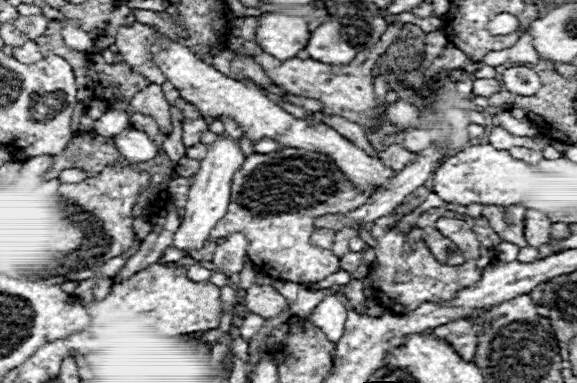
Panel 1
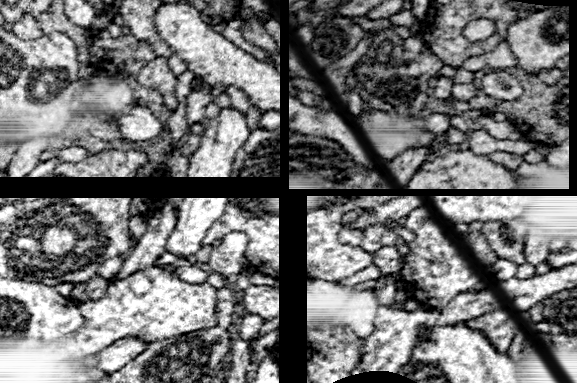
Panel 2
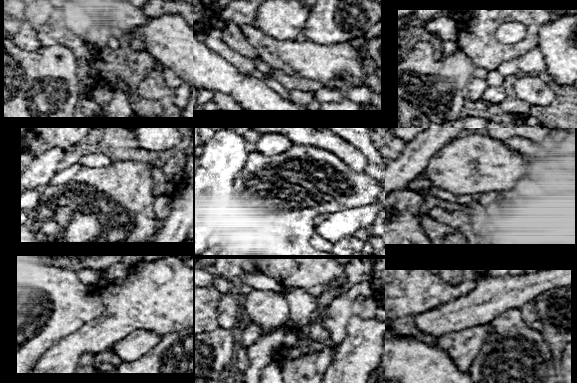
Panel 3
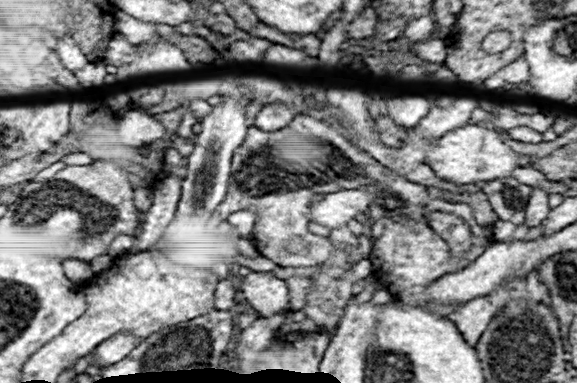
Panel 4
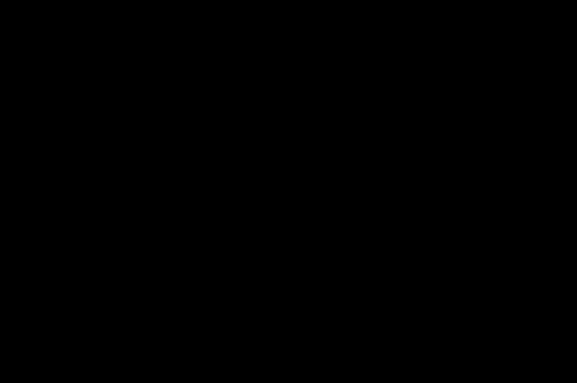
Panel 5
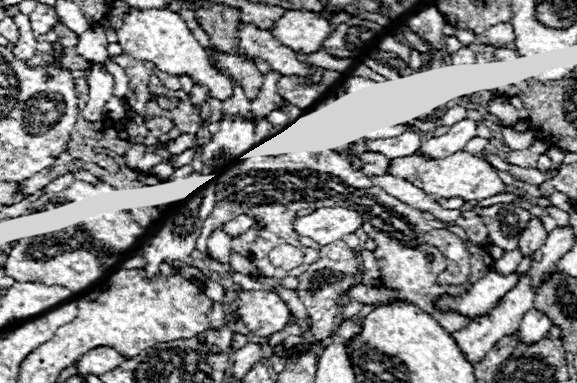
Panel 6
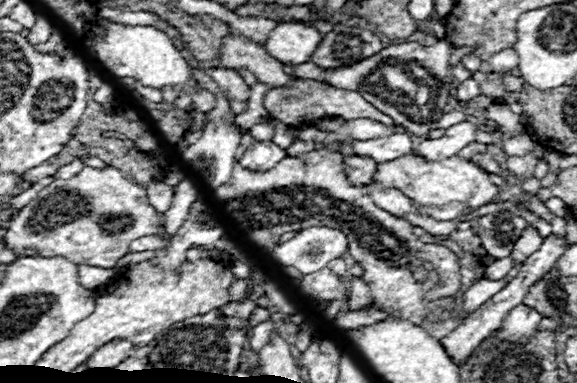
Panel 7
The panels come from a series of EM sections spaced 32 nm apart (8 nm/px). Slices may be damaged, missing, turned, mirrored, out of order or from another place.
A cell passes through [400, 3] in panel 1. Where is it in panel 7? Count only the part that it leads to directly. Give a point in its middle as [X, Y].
[423, 6]

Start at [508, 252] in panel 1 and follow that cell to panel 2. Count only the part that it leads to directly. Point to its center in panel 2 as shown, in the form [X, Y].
[504, 271]

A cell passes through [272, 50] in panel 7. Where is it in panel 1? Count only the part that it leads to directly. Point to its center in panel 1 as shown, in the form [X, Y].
[283, 36]

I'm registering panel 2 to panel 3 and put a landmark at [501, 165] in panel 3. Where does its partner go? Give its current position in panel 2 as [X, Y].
[481, 183]

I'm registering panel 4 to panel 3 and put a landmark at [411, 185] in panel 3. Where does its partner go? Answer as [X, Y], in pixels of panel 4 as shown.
[414, 176]

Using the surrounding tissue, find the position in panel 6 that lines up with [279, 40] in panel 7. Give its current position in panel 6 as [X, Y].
[289, 28]

